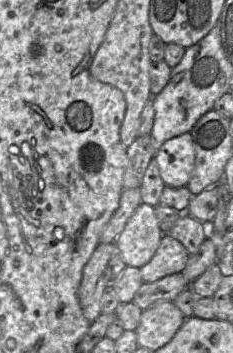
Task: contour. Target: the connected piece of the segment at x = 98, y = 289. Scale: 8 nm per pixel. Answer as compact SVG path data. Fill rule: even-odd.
M100 242L83 268L78 299L82 313L90 322L102 313L102 297L107 289L106 267L115 252L115 243Z

